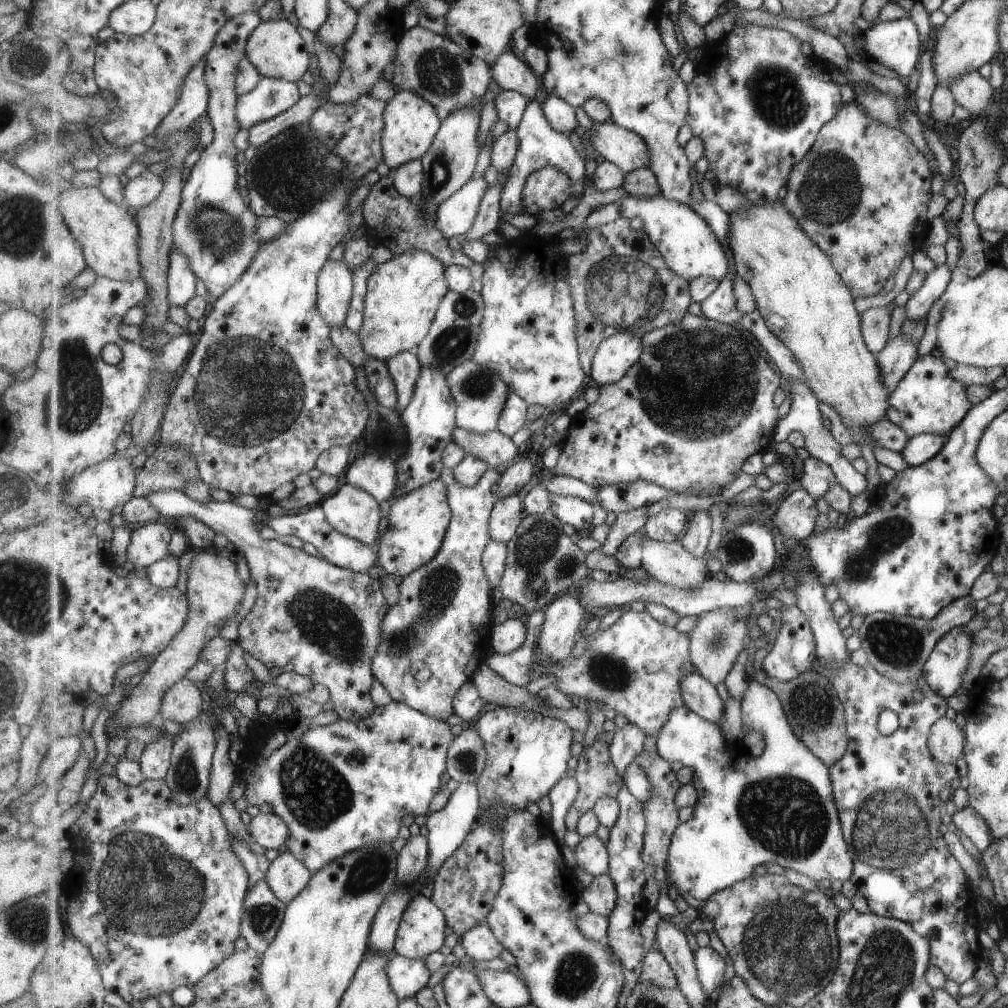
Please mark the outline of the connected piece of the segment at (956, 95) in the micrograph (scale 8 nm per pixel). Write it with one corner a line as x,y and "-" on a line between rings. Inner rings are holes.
972,71
956,79
948,88
954,103
962,106
972,116
985,109
994,96
988,80
977,71

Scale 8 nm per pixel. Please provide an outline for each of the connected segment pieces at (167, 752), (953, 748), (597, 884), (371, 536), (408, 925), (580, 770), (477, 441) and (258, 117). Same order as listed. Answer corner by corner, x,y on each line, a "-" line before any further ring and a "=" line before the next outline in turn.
163,735
146,745
140,763
146,779
165,779
172,765
174,737
=
943,716
928,730
928,749
938,763
952,763
963,754
963,732
954,720
=
608,872
596,876
592,883
583,890
581,898
589,906
589,912
610,918
618,903
615,881
=
344,482
337,492
323,499
321,505
328,521
339,532
368,545
382,536
386,523
379,501
369,491
=
415,895
403,914
396,954
410,959
425,959
431,952
441,950
447,926
444,910
431,897
=
595,739
589,746
583,748
577,758
577,767
573,774
580,784
580,789
574,803
567,812
565,824
568,830
577,832
577,825
580,818
586,811
593,809
601,797
607,795
611,795
612,797
618,796
621,787
624,785
624,778
614,763
610,749
610,741
606,741
605,739
=
457,427
453,432
453,442
458,442
467,453
475,455
493,468
503,468
509,461
519,459
519,448
510,436
495,429
478,433
=
262,77
256,89
240,95
238,119
242,128
249,129
296,105
301,100
301,92
296,83
275,77

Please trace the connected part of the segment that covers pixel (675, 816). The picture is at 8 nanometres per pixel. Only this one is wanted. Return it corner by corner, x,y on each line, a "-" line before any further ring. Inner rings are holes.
643,751
636,757
636,760
642,767
648,772
649,778
653,783
653,790
655,791
652,794
652,797
648,801
644,802
645,816
647,819
646,833
645,833
645,844
643,851
643,858
647,864
653,864
653,866
661,866
664,868
668,864
668,858
670,855
670,846
672,845
673,835
676,834
677,827
680,825
679,822
679,810
680,808
676,803
676,794
679,792
679,789
682,787
681,782
677,780
675,772
671,767
671,761
668,761
663,757
659,752
650,753

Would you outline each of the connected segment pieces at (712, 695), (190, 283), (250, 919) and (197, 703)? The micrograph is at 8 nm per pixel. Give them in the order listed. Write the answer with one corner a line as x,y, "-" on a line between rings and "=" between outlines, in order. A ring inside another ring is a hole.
697,670
681,677
680,681
686,705
703,718
718,724
725,712
725,702
721,700
717,687
=
175,249
170,254
168,270
168,295
170,306
185,306
199,290
200,278
192,269
189,257
181,250
=
266,879
250,886
244,898
241,929
248,946
265,953
280,932
286,909
287,904
276,895
=
184,678
165,693
160,716
162,720
171,720
184,725
197,718
203,711
203,696
199,686

